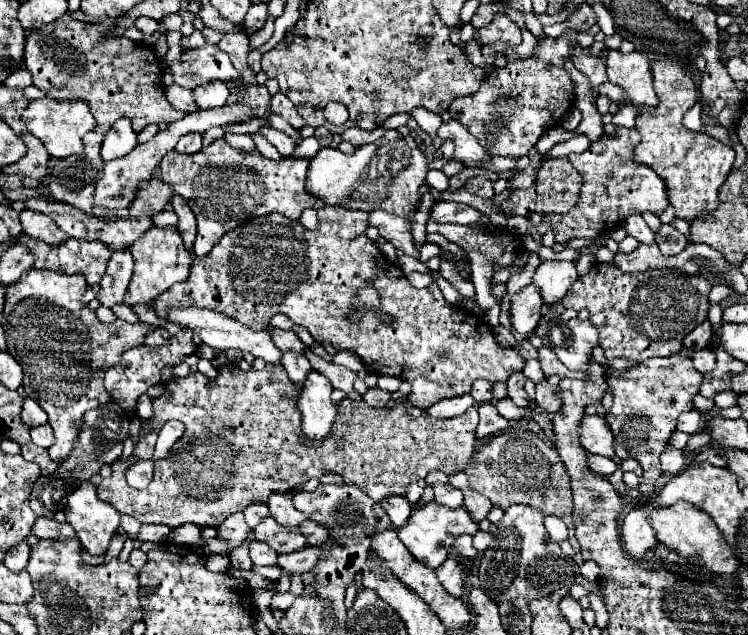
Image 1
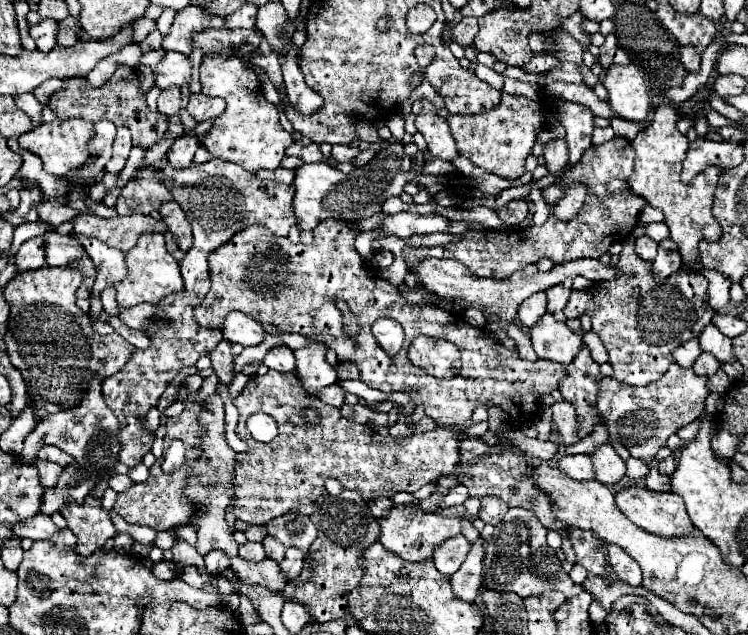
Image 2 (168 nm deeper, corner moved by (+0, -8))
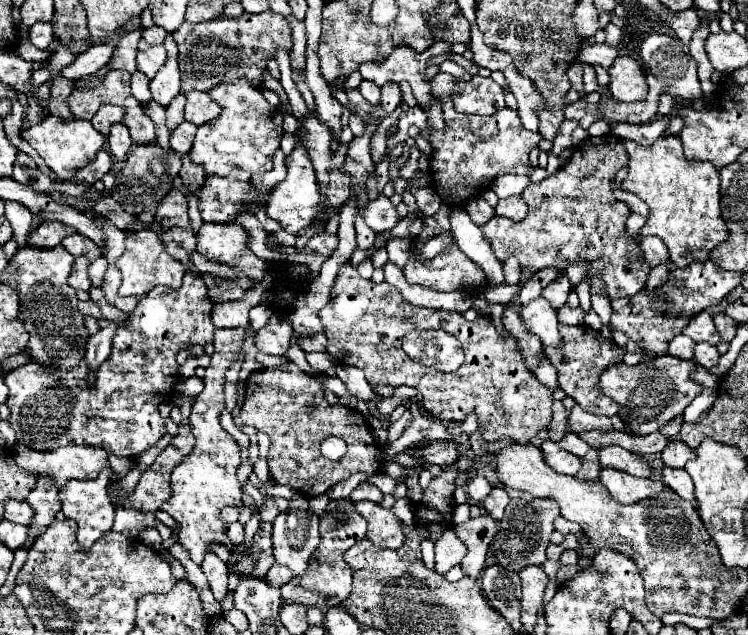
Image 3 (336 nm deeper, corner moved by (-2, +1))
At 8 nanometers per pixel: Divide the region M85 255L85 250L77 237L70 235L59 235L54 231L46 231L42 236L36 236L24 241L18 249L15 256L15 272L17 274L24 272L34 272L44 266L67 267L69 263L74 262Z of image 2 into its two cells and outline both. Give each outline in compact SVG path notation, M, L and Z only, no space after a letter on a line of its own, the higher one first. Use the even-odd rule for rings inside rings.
M46 231L42 236L46 266L67 267L85 255L85 250L77 237L59 235L54 231Z
M36 236L24 241L15 256L15 272L34 272L46 266L43 239Z

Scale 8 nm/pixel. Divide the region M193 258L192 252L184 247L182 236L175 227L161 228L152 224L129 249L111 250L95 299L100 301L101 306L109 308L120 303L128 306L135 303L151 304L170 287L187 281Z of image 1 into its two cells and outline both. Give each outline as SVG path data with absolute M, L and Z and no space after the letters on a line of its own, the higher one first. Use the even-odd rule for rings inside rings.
M152 227L143 233L129 248L134 260L133 275L125 293L125 305L135 303L148 303L158 298L170 287L180 282L187 281L193 265L193 254L186 250L183 239L175 227Z
M129 249L111 250L95 299L103 307L113 307L125 301L125 293L133 275L134 260Z

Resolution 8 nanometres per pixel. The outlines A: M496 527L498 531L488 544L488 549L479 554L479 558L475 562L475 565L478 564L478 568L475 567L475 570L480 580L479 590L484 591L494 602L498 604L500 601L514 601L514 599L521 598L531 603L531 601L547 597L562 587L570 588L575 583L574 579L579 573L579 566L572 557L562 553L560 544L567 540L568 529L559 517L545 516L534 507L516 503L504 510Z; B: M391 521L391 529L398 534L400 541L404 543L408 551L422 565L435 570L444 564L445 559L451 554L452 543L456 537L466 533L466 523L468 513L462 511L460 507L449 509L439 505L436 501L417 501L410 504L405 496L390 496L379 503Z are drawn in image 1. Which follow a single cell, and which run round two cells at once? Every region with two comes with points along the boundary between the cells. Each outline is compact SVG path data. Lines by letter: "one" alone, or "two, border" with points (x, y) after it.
A: two, border (545, 516), (544, 527), (547, 533), (559, 544)
B: two, border (411, 504), (409, 516), (405, 522), (400, 527), (391, 526)

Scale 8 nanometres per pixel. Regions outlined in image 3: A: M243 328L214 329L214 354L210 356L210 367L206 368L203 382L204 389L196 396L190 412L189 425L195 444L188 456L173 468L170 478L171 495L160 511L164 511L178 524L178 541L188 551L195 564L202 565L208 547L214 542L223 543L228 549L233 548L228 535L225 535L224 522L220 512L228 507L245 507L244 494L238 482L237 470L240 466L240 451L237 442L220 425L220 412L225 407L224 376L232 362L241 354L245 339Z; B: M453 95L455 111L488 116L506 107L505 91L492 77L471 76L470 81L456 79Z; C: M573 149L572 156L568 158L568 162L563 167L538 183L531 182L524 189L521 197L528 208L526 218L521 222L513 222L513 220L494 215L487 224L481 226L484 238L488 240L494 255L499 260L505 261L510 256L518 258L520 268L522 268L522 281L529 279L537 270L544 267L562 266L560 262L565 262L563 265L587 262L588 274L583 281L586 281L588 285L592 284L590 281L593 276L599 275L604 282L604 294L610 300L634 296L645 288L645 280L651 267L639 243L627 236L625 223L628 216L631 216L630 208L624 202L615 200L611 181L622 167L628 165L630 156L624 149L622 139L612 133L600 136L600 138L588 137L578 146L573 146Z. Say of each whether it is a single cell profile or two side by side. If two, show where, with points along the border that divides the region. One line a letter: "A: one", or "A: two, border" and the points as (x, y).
A: one
B: one
C: one

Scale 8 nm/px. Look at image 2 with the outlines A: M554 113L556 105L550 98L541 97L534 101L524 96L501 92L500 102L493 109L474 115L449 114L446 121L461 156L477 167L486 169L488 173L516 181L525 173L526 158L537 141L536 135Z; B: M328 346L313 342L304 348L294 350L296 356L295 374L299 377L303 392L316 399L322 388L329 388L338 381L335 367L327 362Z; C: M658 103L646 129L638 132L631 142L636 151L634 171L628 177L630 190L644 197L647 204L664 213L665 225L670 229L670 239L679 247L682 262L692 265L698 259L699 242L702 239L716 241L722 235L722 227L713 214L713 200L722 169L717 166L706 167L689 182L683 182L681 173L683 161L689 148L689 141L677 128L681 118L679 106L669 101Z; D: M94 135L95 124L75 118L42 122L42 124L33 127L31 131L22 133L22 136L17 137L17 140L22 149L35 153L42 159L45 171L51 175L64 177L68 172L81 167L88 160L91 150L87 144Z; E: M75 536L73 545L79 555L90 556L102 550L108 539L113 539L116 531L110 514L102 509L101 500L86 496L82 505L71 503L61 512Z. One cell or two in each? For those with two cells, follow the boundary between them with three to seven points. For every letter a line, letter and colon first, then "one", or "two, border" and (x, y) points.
A: one
B: one
C: one
D: one
E: one

